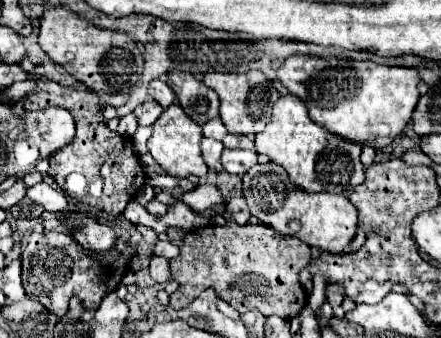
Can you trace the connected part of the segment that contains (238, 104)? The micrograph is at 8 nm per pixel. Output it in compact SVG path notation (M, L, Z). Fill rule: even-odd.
M246 72L246 74L206 74L204 76L204 84L208 88L212 88L218 96L220 96L220 118L224 122L224 126L228 128L228 132L234 134L258 134L266 128L266 124L270 122L270 112L274 102L278 100L278 90L274 88L274 84L262 74L262 72Z

